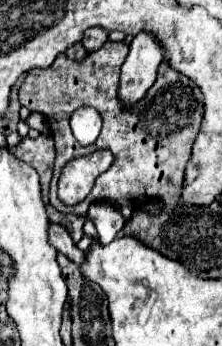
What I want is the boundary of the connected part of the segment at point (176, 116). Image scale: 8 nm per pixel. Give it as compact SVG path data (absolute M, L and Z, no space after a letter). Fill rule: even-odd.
M107 41L99 51L93 51L81 63L61 55L47 69L31 69L19 89L21 105L31 111L43 113L49 121L49 129L57 149L49 201L57 211L65 215L85 215L87 207L101 199L131 207L139 207L149 199L163 199L167 201L167 207L173 207L181 201L181 191L185 185L185 167L191 159L193 143L203 123L203 93L189 77L163 63L159 67L157 81L147 91L147 95L131 107L123 105L119 99L119 73L127 53L127 43ZM79 107L93 107L103 117L103 129L99 133L99 139L89 147L79 145L69 129L69 117ZM99 149L109 149L113 153L113 165L97 177L95 187L85 201L73 207L63 205L57 197L57 181L61 169L69 161Z

